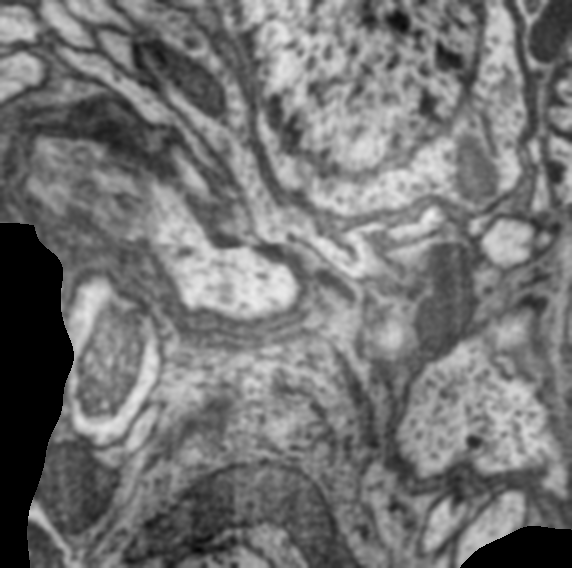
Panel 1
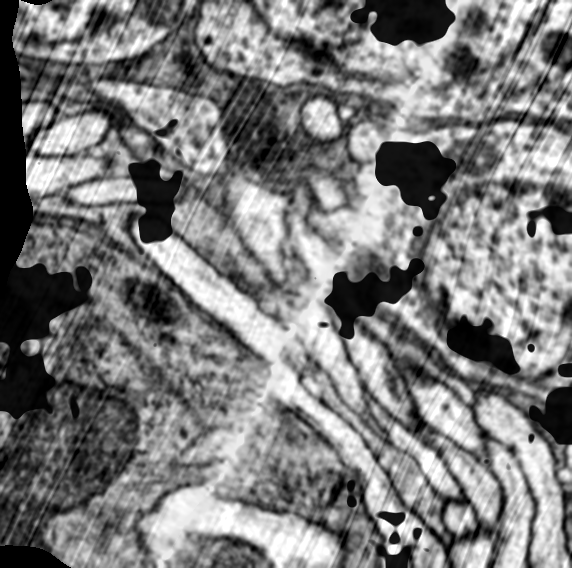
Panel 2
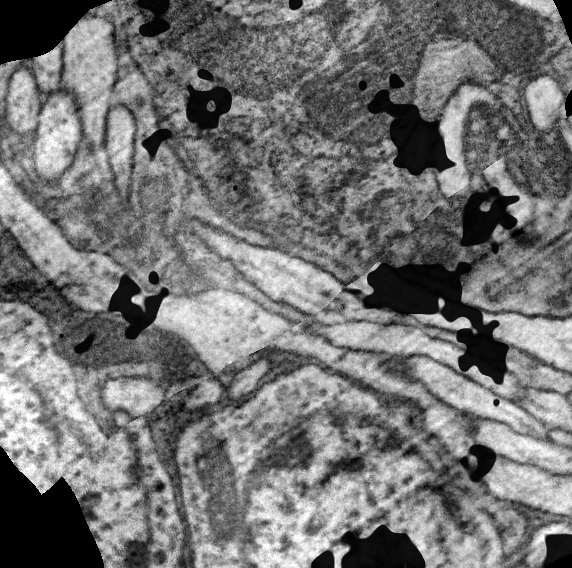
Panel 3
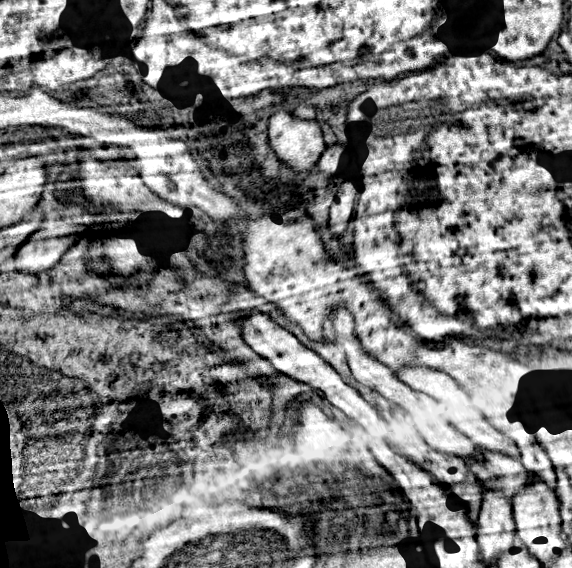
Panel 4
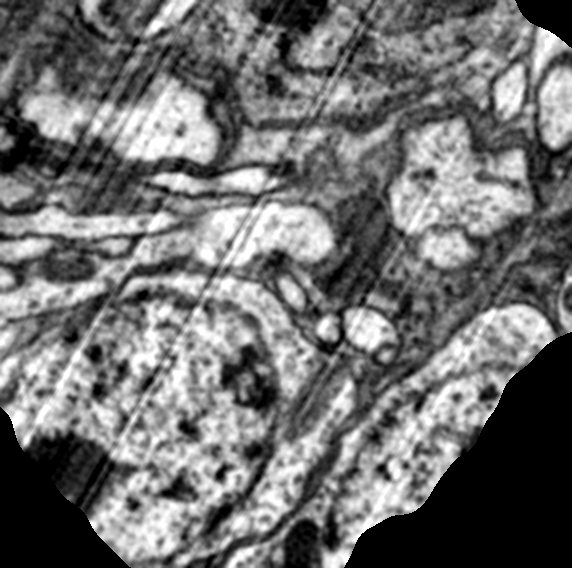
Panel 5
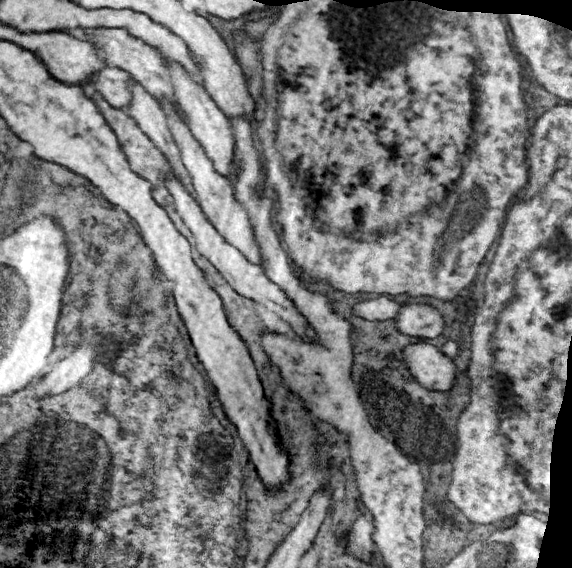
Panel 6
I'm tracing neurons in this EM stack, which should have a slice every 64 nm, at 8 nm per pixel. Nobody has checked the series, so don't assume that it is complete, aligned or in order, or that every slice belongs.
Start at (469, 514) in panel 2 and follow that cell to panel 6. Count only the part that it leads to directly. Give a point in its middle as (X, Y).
(110, 83)

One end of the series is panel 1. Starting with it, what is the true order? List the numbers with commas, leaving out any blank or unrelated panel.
1, 5, 4, 3, 6, 2

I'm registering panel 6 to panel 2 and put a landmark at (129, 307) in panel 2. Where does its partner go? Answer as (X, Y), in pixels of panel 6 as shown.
(198, 479)

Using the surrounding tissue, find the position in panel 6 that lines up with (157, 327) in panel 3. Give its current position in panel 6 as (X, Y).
(360, 405)

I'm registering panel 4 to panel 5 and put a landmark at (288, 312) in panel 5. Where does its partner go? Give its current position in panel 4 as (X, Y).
(354, 206)

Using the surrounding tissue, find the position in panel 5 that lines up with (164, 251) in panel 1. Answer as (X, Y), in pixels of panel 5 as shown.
(116, 85)

